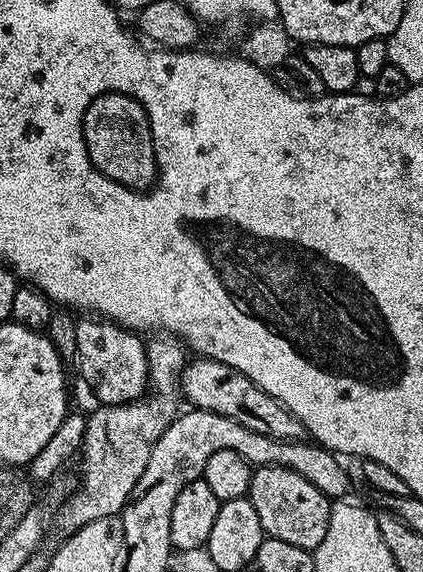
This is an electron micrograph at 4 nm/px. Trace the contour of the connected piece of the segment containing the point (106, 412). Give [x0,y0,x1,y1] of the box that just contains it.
[59,333,189,533]

